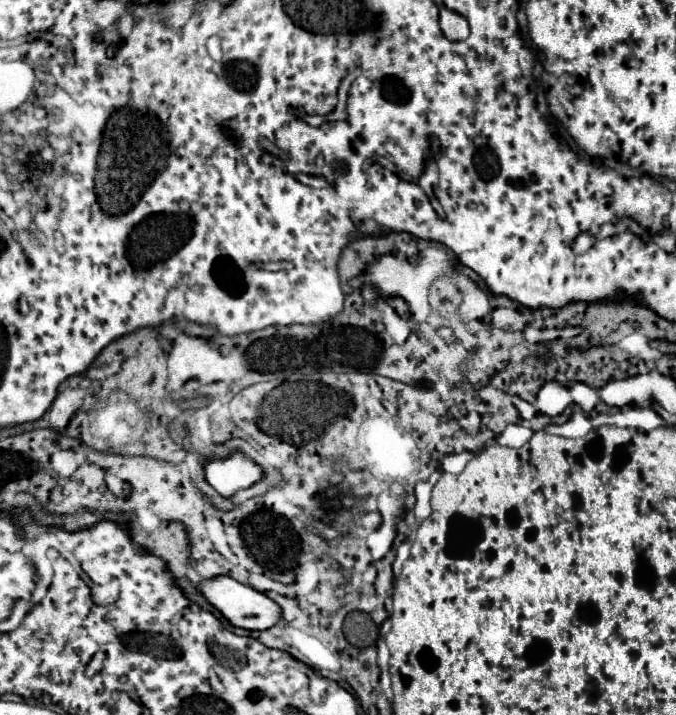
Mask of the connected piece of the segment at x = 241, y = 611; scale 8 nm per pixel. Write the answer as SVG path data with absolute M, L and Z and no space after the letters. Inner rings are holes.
M217 575L211 579L203 579L201 583L197 583L199 593L207 599L209 605L213 605L231 625L235 627L243 627L243 629L269 629L277 623L277 619L281 617L281 609L275 601L271 601L267 595L255 591L249 585L243 585L227 575Z

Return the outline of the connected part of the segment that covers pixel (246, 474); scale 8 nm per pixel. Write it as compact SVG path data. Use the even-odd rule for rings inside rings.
M241 451L233 453L227 459L213 459L205 465L205 477L207 481L223 495L229 497L237 489L249 487L255 481L259 481L263 475L263 469L253 463L249 457L245 457Z

